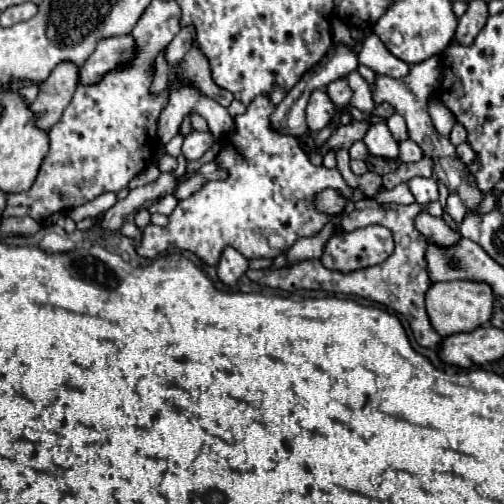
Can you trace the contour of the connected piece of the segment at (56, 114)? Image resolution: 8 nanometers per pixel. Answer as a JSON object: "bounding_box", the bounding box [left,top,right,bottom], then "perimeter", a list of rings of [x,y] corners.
{"bounding_box":[32,61,80,131],"perimeter":[[[62,61],[46,81],[40,85],[40,93],[32,103],[32,111],[36,111],[36,123],[50,131],[50,127],[60,119],[64,107],[68,107],[76,85],[78,85],[80,67],[72,61]]]}

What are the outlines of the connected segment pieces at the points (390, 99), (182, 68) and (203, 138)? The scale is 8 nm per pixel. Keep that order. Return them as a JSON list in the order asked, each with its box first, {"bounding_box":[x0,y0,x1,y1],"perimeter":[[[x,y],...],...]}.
[{"bounding_box":[372,55,484,215],"perimeter":[[[436,55],[430,57],[430,59],[426,59],[426,61],[422,61],[422,63],[412,65],[412,67],[410,67],[410,73],[408,73],[406,77],[402,77],[402,79],[392,79],[392,77],[388,77],[388,75],[376,73],[376,79],[374,79],[374,83],[372,83],[373,100],[376,105],[384,101],[390,103],[390,105],[396,109],[396,113],[400,113],[400,115],[406,119],[410,139],[412,139],[416,145],[420,145],[424,157],[432,159],[434,175],[436,175],[444,185],[448,185],[448,191],[450,191],[450,193],[456,193],[456,195],[462,199],[462,203],[464,203],[464,207],[466,207],[466,213],[470,215],[470,213],[476,213],[476,211],[478,211],[484,193],[478,189],[476,179],[472,177],[472,173],[468,171],[468,167],[458,159],[456,149],[454,149],[454,145],[450,143],[450,139],[444,137],[444,135],[440,135],[440,133],[434,129],[432,119],[430,119],[430,115],[428,115],[428,109],[426,109],[428,95],[438,89],[440,79],[442,79],[442,63],[440,63],[440,57],[436,57]]]},{"bounding_box":[172,45,234,107],"perimeter":[[[196,45],[186,53],[184,61],[182,61],[178,67],[172,69],[172,77],[182,77],[182,79],[186,79],[186,81],[192,81],[204,95],[216,99],[216,101],[218,101],[220,105],[224,105],[224,107],[228,107],[228,105],[232,103],[232,99],[234,99],[230,91],[218,87],[218,85],[212,81],[210,63],[208,63],[208,59],[204,57],[202,49],[196,47]]]},{"bounding_box":[182,131,214,161],"perimeter":[[[192,131],[190,135],[186,135],[184,139],[184,145],[182,145],[182,155],[188,159],[188,161],[194,161],[194,159],[200,159],[212,145],[214,145],[214,135],[210,131]]]}]

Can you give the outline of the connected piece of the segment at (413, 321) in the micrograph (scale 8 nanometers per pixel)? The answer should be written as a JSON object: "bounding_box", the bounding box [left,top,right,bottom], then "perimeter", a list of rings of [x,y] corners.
{"bounding_box":[246,199,442,349],"perimeter":[[[362,199],[362,201],[350,201],[346,203],[344,209],[344,217],[348,217],[348,227],[346,231],[354,231],[360,229],[364,225],[384,225],[394,233],[394,241],[396,241],[396,249],[394,253],[380,265],[376,267],[366,267],[354,273],[338,273],[338,271],[328,271],[318,259],[312,261],[302,261],[294,267],[282,267],[280,271],[252,271],[248,269],[246,275],[252,283],[258,285],[266,285],[266,287],[274,287],[274,289],[284,289],[284,291],[294,291],[294,289],[322,289],[328,293],[336,293],[336,295],[356,295],[374,303],[380,303],[400,315],[404,315],[408,319],[408,325],[414,333],[414,339],[418,341],[418,345],[422,347],[430,347],[436,349],[442,343],[442,335],[438,335],[432,325],[430,319],[426,315],[426,307],[424,307],[424,295],[430,289],[432,281],[428,277],[428,265],[426,265],[426,247],[428,241],[424,239],[424,235],[420,235],[420,231],[414,227],[414,217],[418,213],[430,213],[430,215],[442,215],[442,207],[438,201],[428,203],[428,205],[396,205],[396,203],[378,203],[374,199]]]}

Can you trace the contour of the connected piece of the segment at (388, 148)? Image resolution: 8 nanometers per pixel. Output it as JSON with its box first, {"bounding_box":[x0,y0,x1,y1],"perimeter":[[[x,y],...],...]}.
{"bounding_box":[364,125,398,159],"perimeter":[[[372,125],[364,137],[364,143],[370,155],[384,157],[384,159],[388,155],[398,155],[398,141],[390,135],[386,125]]]}

